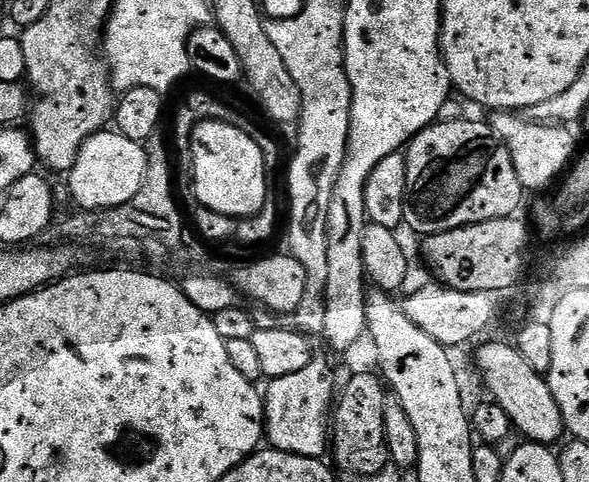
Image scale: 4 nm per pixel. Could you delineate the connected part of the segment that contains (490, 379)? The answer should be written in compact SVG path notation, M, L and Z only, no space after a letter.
M490 343L478 351L478 367L482 370L482 379L490 390L489 398L499 403L508 413L513 430L531 443L554 445L564 435L560 405L552 397L549 382L520 357L517 346L506 343Z

